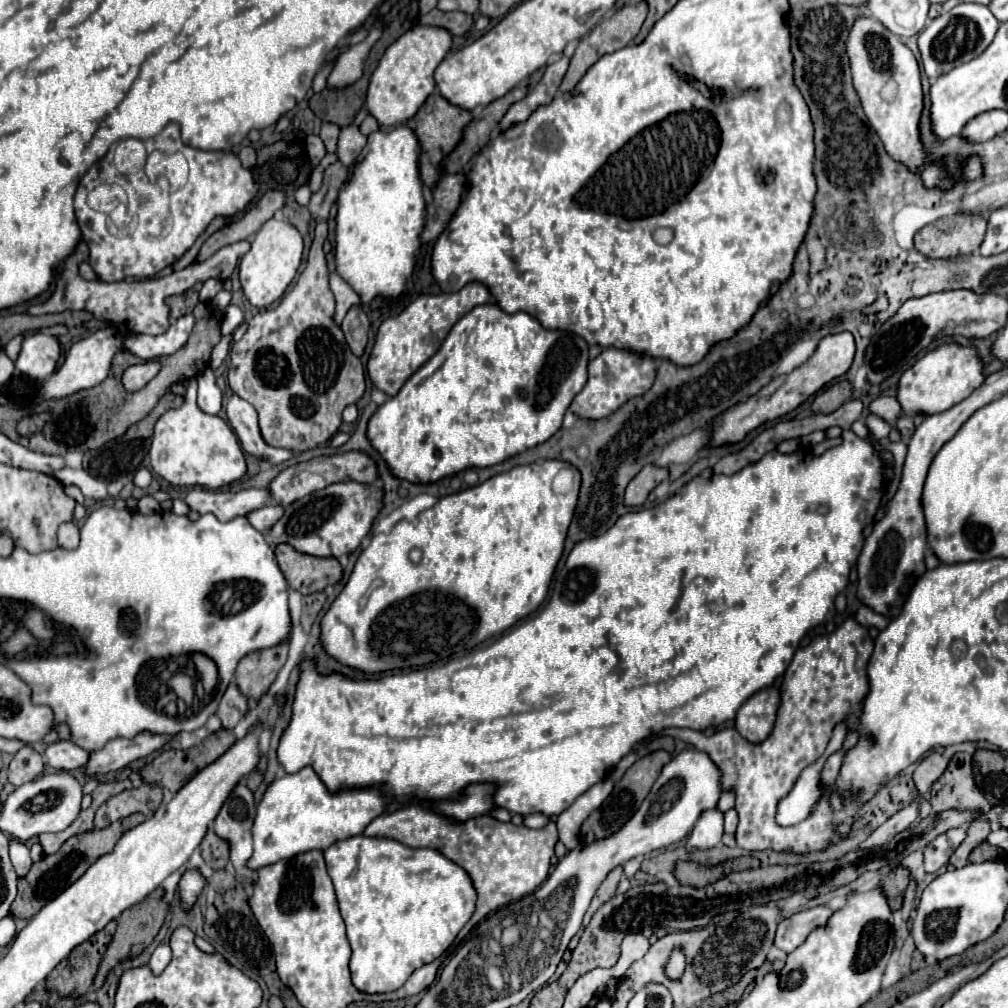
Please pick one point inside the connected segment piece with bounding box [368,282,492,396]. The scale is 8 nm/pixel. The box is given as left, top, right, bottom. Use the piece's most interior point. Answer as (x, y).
(403, 343)

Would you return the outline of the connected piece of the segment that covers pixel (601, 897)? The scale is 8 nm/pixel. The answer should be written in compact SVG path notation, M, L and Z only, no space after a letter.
M616 866L616 868L606 876L606 880L600 884L596 896L592 898L592 904L590 904L590 908L588 908L586 916L584 916L582 926L586 926L586 924L590 922L590 918L592 918L592 914L594 914L604 902L608 902L608 900L616 894L616 888L618 888L618 882L620 882L620 876L622 876L622 874L624 874L624 868L622 868L622 866Z

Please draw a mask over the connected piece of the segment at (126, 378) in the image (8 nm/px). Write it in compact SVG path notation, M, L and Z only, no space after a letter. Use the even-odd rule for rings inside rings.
M148 360L136 366L130 366L124 374L122 374L122 384L128 392L136 392L140 388L144 388L160 370L160 362L158 360Z

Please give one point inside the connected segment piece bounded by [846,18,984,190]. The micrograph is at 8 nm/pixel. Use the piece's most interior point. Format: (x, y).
(886, 74)

